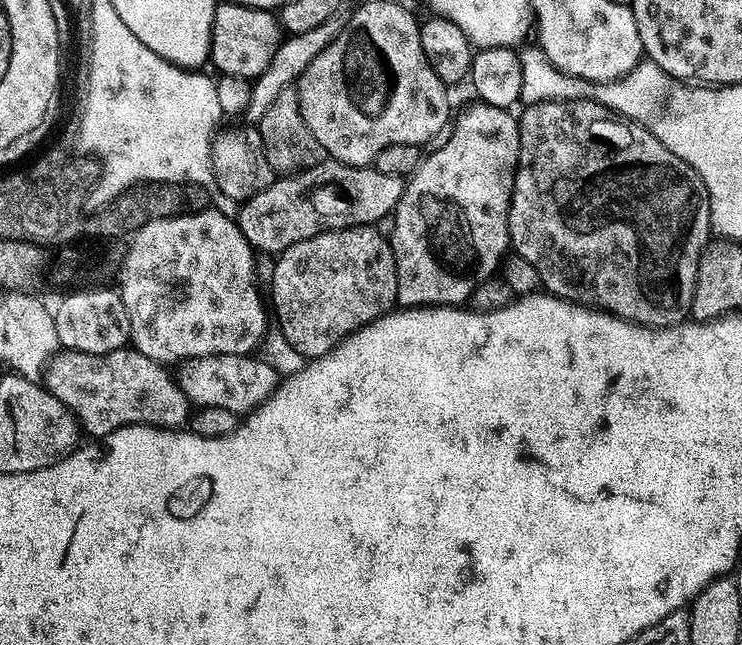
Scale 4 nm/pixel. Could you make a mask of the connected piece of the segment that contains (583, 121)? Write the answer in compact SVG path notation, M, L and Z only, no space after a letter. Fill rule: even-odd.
M559 99L544 100L540 104L529 104L523 109L524 113L519 113L518 123L520 126L520 157L518 158L518 166L516 167L516 177L514 178L514 190L512 191L512 201L510 202L510 210L508 211L508 238L511 247L514 249L515 255L526 258L526 262L530 262L530 266L534 266L534 270L538 270L538 278L540 279L543 291L545 293L557 296L563 300L570 300L574 304L586 304L590 308L599 308L601 312L611 312L614 316L620 316L624 320L632 320L635 324L647 324L650 328L669 328L675 324L685 323L689 319L692 299L696 293L696 275L698 274L698 262L700 255L710 243L710 202L708 201L708 191L702 182L699 174L693 170L689 164L682 158L678 158L678 154L670 154L670 150L666 150L666 146L662 146L662 142L658 142L658 138L654 138L654 134L650 130L646 130L635 120L627 119L615 112L611 108L602 106L598 102L588 99Z

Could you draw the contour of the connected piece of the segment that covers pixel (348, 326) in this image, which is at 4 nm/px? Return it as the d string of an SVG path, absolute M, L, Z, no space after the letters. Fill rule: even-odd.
M358 224L355 228L318 232L283 249L274 261L270 308L276 311L274 320L281 334L305 358L326 354L350 333L393 311L396 304L396 259L389 237L376 226Z

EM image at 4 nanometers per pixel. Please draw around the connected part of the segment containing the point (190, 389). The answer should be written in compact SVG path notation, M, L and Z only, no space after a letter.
M218 354L183 361L174 380L180 386L189 405L221 407L237 414L247 414L257 408L277 386L278 375L273 366L267 365L255 355Z

